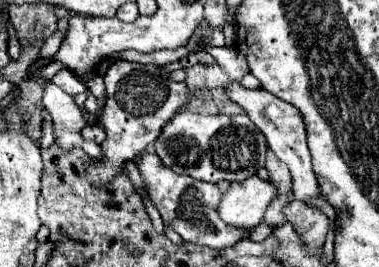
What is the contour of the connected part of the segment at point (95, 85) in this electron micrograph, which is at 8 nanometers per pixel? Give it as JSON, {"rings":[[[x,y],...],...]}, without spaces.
{"rings":[[[96,72],[92,74],[88,74],[88,76],[84,76],[84,78],[80,78],[80,80],[84,80],[84,82],[88,82],[88,88],[90,88],[90,92],[98,98],[98,102],[100,102],[100,106],[104,104],[104,84],[102,84],[102,78],[98,78],[96,76]]]}

